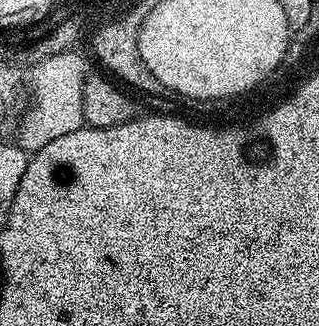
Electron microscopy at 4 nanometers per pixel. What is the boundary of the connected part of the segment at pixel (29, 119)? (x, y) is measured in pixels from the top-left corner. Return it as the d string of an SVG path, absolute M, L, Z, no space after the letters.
M59 57L48 59L45 67L35 67L35 82L31 87L31 102L19 123L21 133L20 146L26 152L37 151L43 145L55 141L55 137L61 137L71 133L78 127L86 126L83 113L83 80L79 77L79 61L75 57Z

